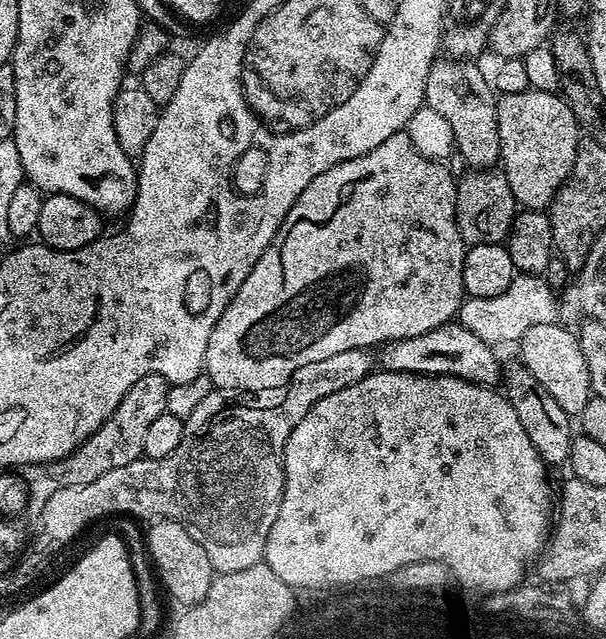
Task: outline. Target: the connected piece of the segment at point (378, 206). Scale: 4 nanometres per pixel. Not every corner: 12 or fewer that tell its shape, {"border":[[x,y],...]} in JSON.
{"border":[[408,133],[330,166],[206,346],[213,389],[449,323],[466,245]]}

